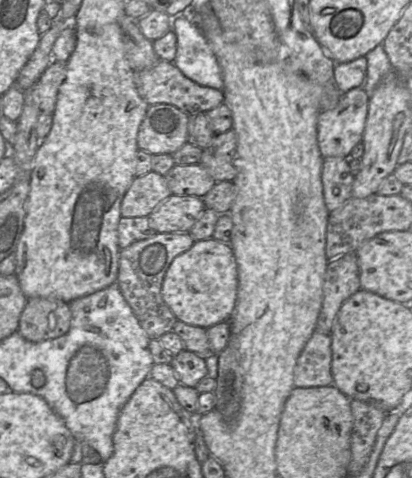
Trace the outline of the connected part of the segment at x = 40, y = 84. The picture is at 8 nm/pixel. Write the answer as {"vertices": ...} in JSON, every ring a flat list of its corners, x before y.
{"vertices":[[52,61,32,87,32,96,40,114,52,114,55,110,60,85,66,76,66,62]]}

